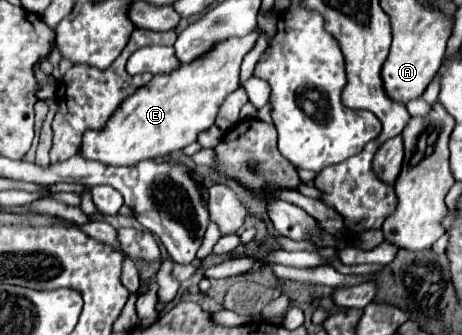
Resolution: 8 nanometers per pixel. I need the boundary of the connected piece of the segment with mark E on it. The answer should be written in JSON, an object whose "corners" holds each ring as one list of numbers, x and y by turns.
{"corners":[[253,30,241,38,225,38,201,58,181,64,179,70,153,76,119,106,103,130,85,132,81,156,111,166,133,166,139,160,161,158,197,142,197,136,213,126,223,100,241,86,241,62,259,36,261,32]]}

